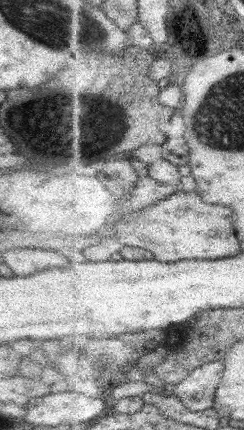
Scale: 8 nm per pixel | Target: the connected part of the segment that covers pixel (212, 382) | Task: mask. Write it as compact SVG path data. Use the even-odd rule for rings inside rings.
M223 360L210 362L189 374L183 382L173 385L169 393L181 399L190 411L211 409L216 402L216 391L222 383L224 374Z

